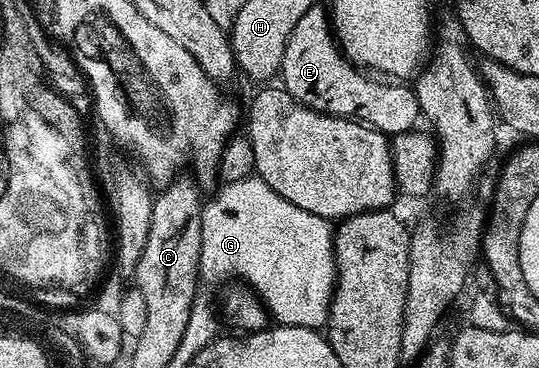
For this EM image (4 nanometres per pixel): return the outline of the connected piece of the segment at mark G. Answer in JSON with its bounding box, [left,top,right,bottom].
[200,177,336,329]

